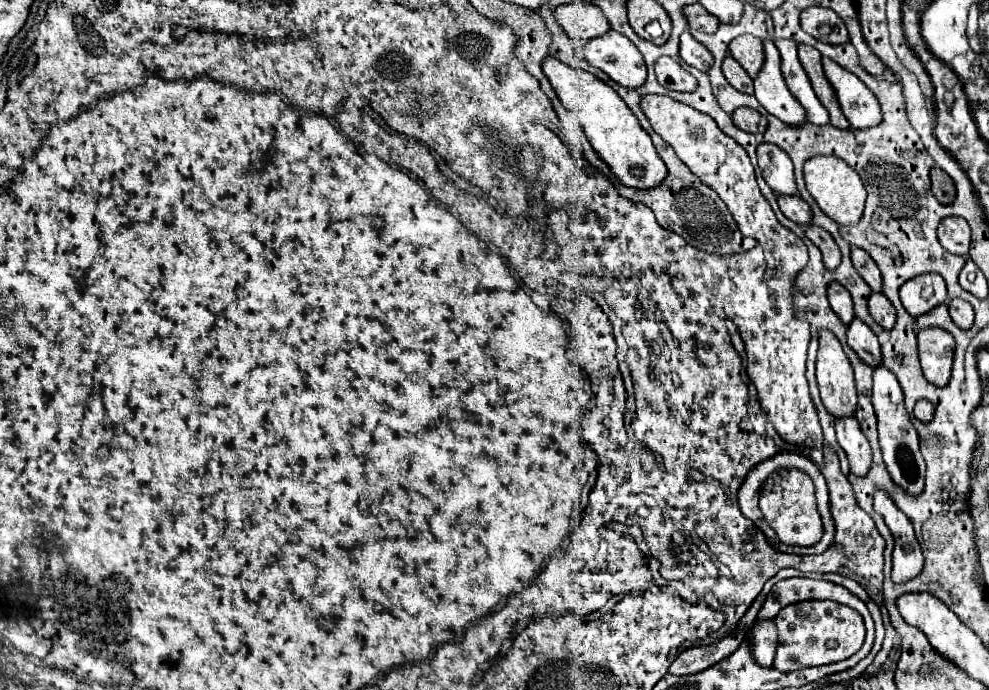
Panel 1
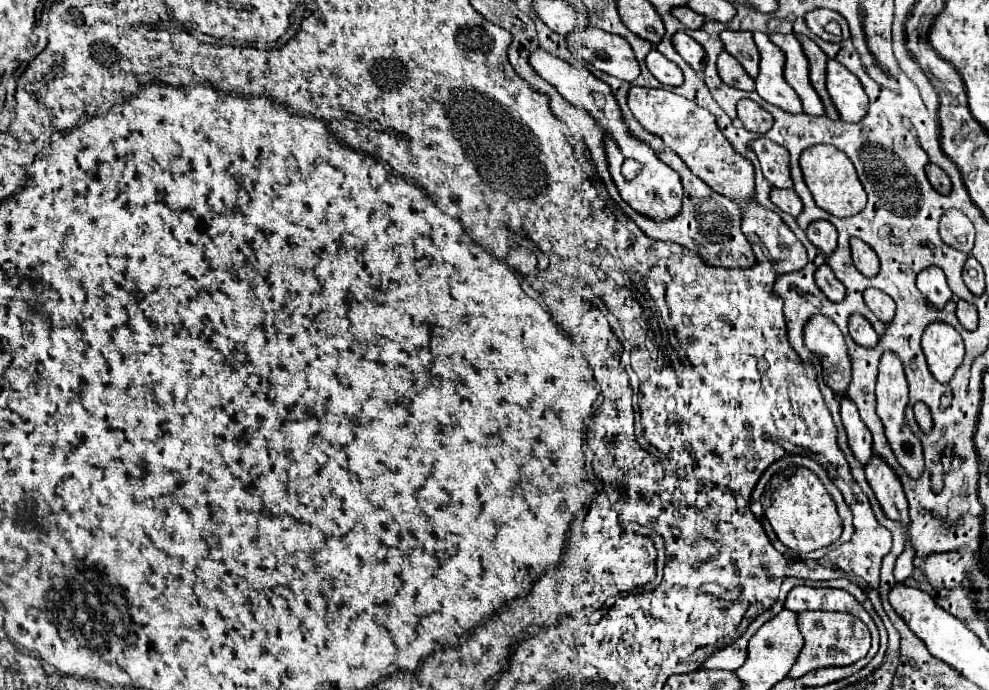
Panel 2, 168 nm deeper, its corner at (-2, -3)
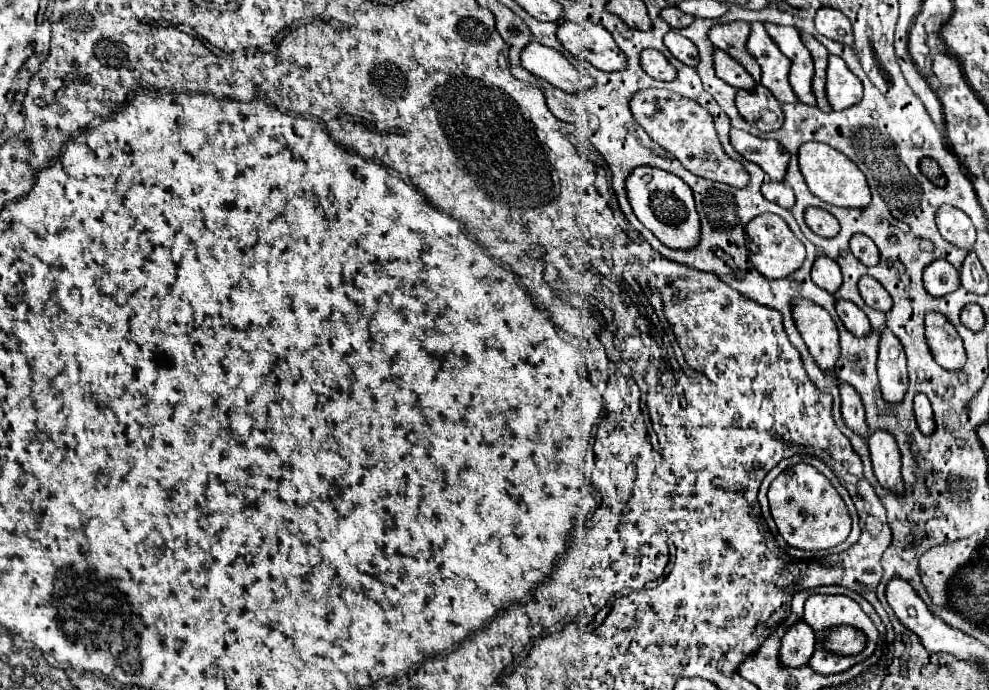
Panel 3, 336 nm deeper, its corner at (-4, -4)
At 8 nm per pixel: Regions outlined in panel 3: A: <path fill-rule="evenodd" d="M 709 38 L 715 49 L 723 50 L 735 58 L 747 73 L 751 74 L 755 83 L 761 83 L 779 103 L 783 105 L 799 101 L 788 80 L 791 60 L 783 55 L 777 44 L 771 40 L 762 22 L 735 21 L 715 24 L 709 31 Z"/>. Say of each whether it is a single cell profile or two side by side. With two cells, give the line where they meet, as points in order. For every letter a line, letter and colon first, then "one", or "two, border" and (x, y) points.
A: two, border (751, 23), (750, 32), (746, 39), (746, 49), (756, 59), (760, 67), (760, 82)

